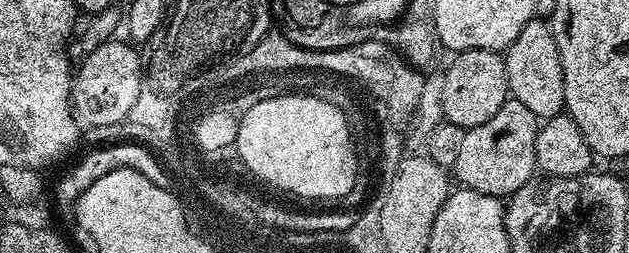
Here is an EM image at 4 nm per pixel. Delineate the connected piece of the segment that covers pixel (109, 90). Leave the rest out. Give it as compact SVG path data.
M111 39L85 56L72 77L71 106L75 118L86 128L112 127L124 123L140 93L141 56L131 45Z

